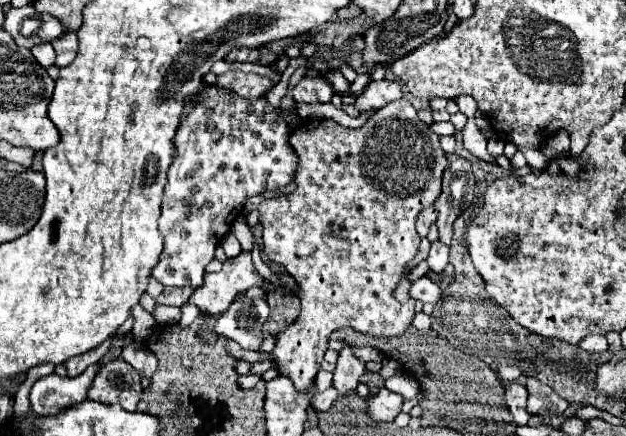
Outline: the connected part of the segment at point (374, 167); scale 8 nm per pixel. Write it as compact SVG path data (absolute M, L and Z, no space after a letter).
M406 97L374 111L374 115L358 129L342 127L332 119L304 121L292 129L290 145L298 157L294 175L296 189L288 195L262 201L258 211L264 241L262 251L270 261L282 265L288 275L296 279L296 295L302 303L300 317L276 335L276 347L270 355L278 373L288 377L296 391L306 393L314 387L314 377L320 371L332 331L352 327L374 337L398 337L410 327L414 301L398 303L392 297L392 291L402 279L404 265L414 259L420 247L416 219L418 213L432 207L440 195L442 175L448 169L448 161L440 147L440 137L418 119L416 109Z

